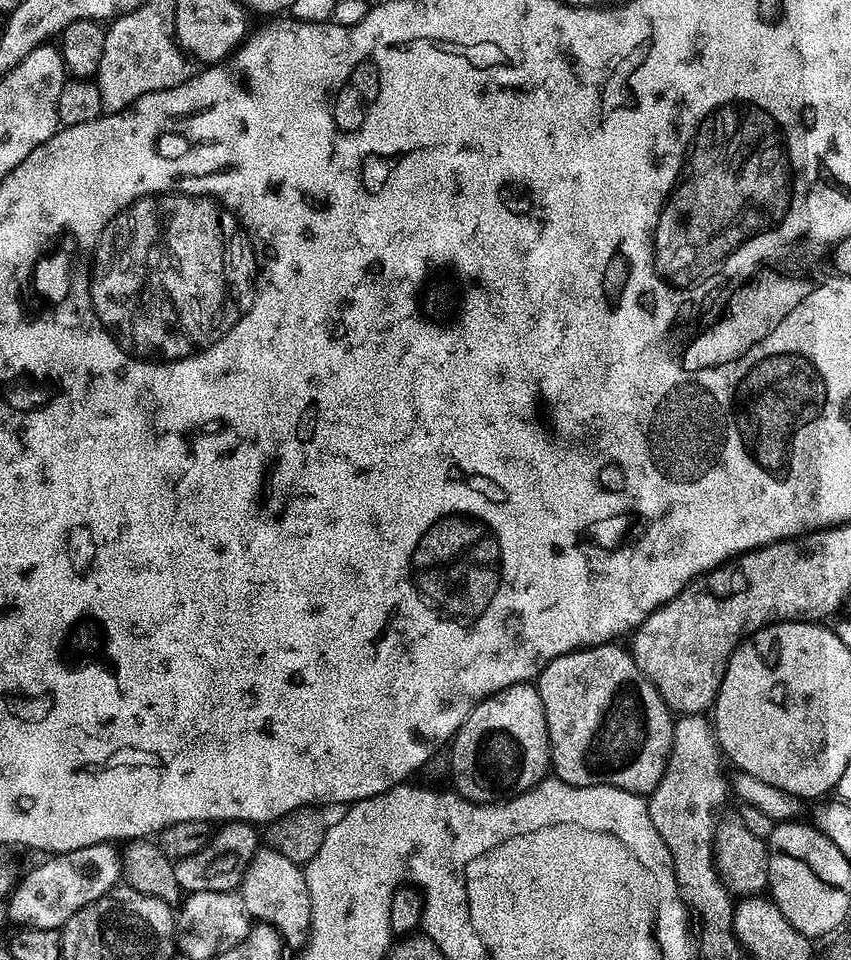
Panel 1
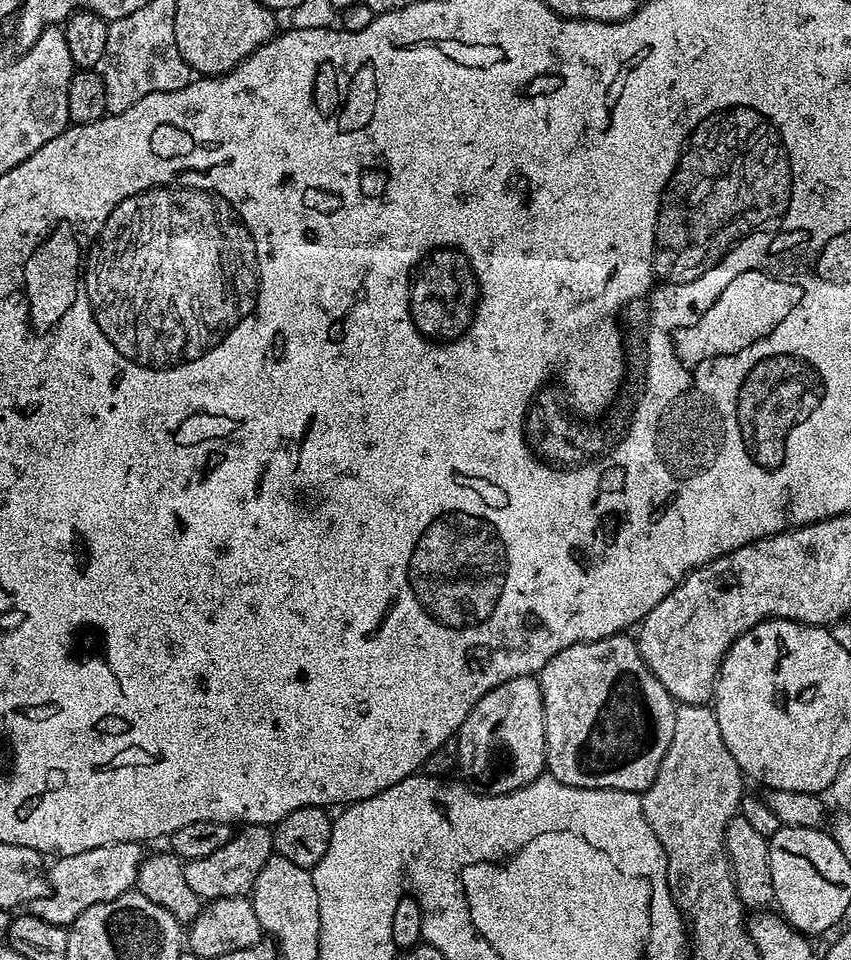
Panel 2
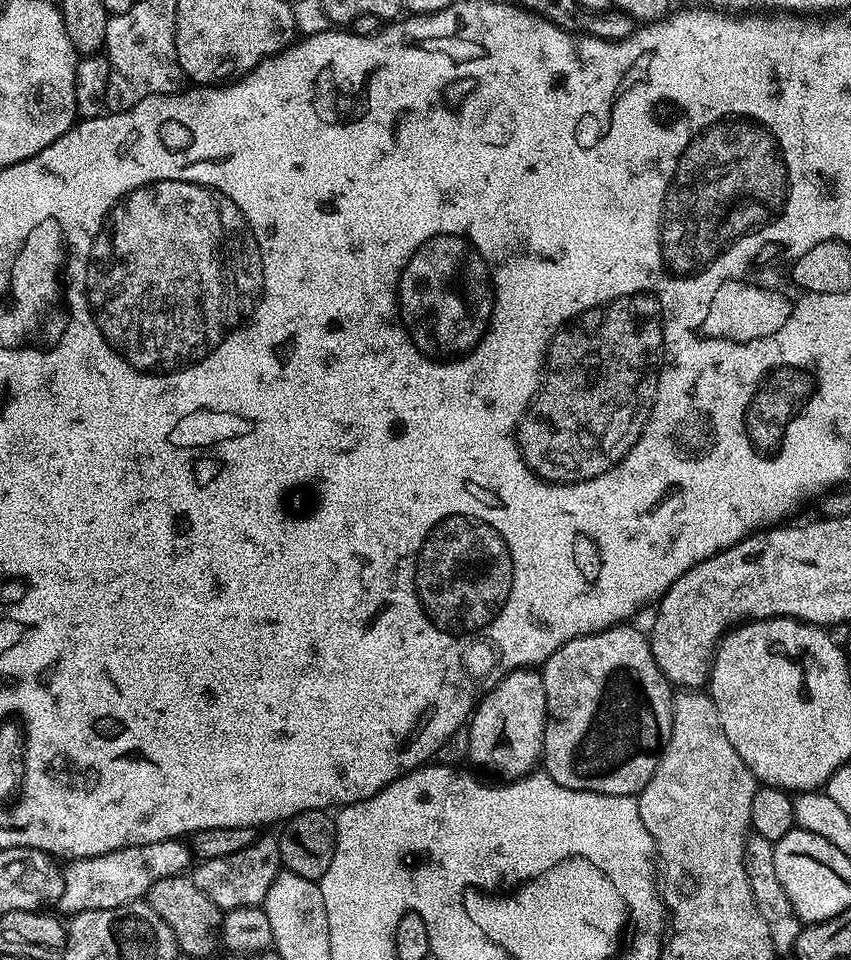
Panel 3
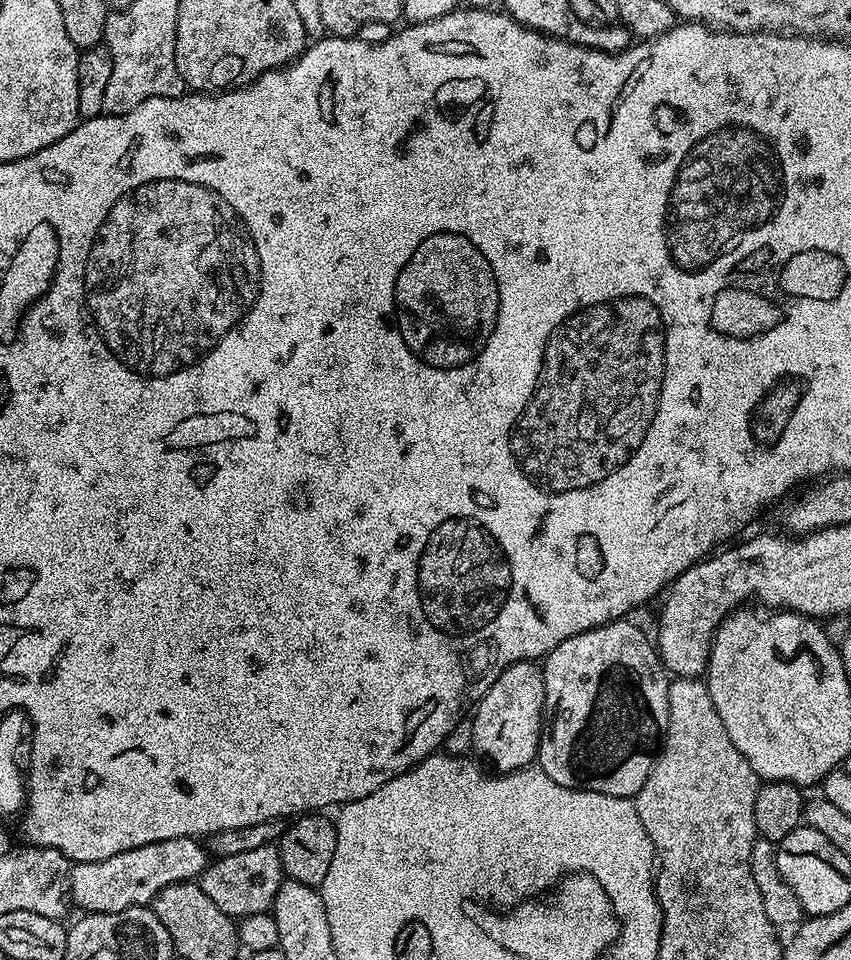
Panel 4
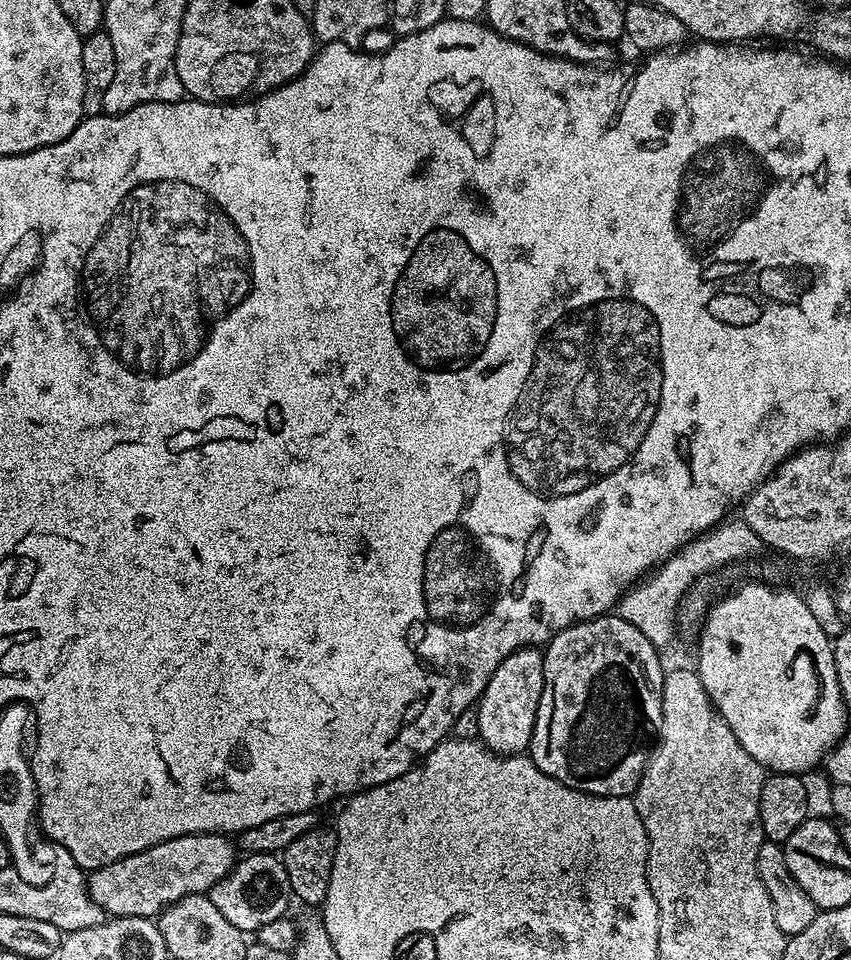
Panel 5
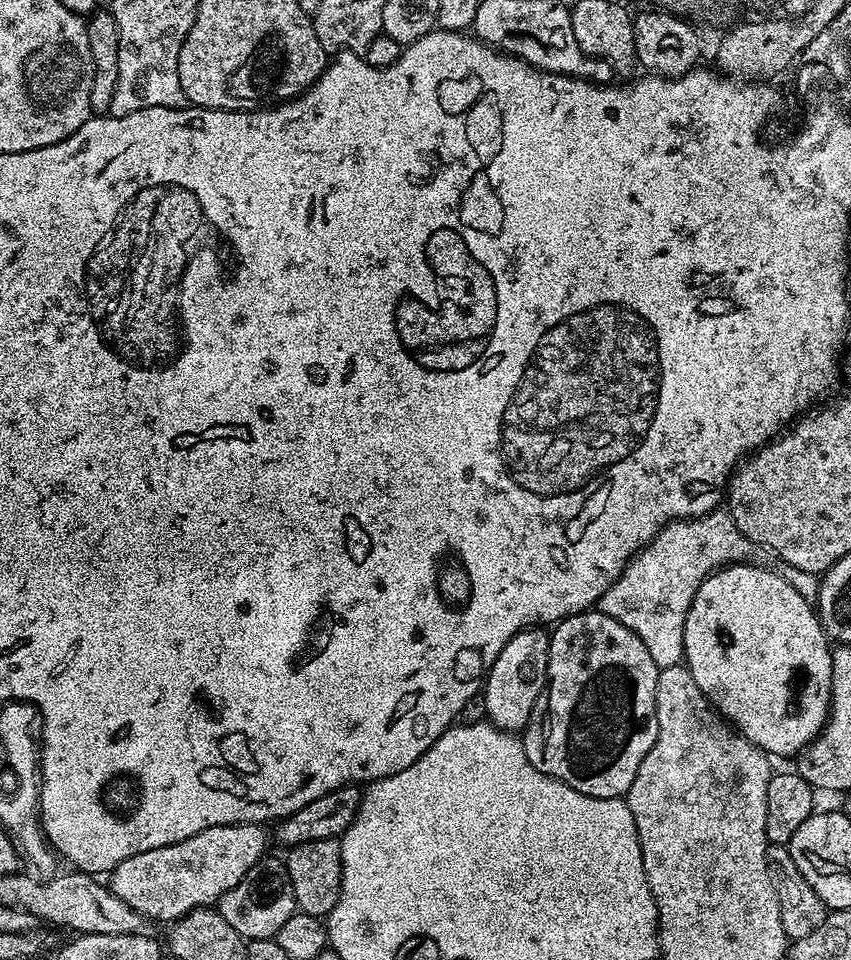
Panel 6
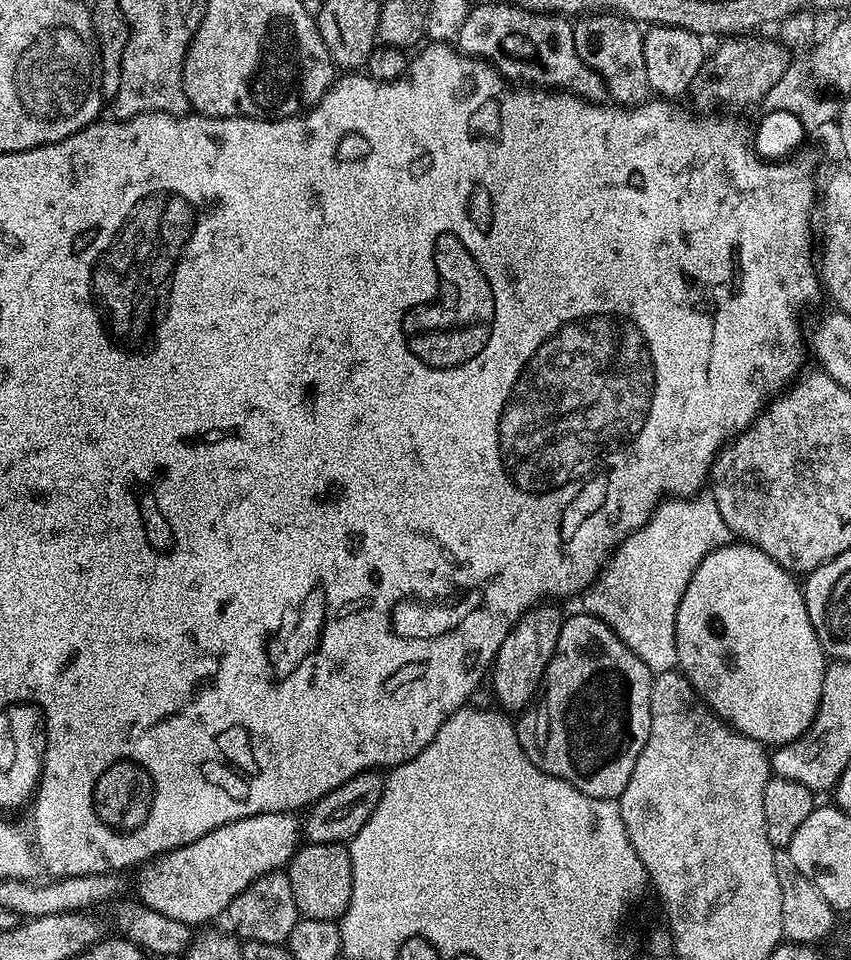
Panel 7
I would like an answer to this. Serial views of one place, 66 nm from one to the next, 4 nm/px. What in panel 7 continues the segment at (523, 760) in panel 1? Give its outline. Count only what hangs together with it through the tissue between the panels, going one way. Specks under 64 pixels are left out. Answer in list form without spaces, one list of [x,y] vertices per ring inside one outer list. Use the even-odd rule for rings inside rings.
[[[541,602],[524,612],[522,618],[518,618],[518,622],[510,630],[510,634],[506,634],[506,638],[498,650],[498,654],[490,669],[490,681],[492,680],[492,688],[496,691],[496,700],[501,704],[497,705],[505,713],[516,714],[521,710],[527,709],[536,693],[540,690],[540,683],[544,680],[544,671],[554,654],[554,646],[558,646],[558,634],[562,630],[566,619],[565,613],[560,613],[552,604],[555,603]]]

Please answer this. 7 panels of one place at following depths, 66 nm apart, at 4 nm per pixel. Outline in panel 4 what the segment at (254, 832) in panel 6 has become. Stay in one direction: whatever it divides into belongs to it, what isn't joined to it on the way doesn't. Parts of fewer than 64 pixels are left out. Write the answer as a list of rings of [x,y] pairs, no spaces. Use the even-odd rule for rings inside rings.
[[[175,836],[162,842],[150,842],[114,858],[98,862],[73,863],[70,871],[70,900],[85,913],[117,912],[151,905],[166,886],[195,881],[208,867],[210,857],[205,845],[190,836]]]

